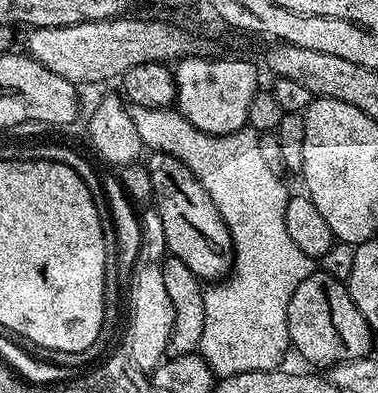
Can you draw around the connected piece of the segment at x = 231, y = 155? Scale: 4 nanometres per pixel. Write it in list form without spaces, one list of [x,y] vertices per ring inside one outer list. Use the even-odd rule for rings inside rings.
[[[130,107],[130,116],[132,117],[132,125],[136,125],[136,133],[140,133],[140,141],[143,148],[149,149],[151,152],[159,151],[165,155],[176,157],[176,161],[180,161],[194,174],[196,181],[200,181],[200,185],[204,185],[204,193],[208,193],[208,197],[212,197],[212,205],[216,205],[216,209],[220,213],[220,217],[226,223],[226,228],[230,230],[232,237],[232,245],[234,246],[234,265],[229,275],[225,276],[221,281],[214,281],[204,290],[204,337],[200,337],[200,345],[198,351],[203,359],[206,360],[208,366],[213,369],[215,376],[221,377],[231,375],[232,373],[252,373],[253,371],[277,371],[283,366],[282,358],[286,355],[286,350],[291,350],[290,334],[288,333],[288,301],[292,301],[292,293],[296,293],[300,281],[304,281],[304,277],[314,274],[316,270],[315,260],[308,257],[308,253],[304,253],[300,249],[296,249],[296,241],[292,241],[292,237],[288,237],[288,228],[284,226],[284,213],[286,212],[286,200],[288,198],[288,190],[281,183],[279,172],[268,169],[268,164],[260,158],[260,145],[258,144],[259,132],[253,127],[247,125],[241,131],[236,133],[228,133],[227,135],[209,135],[200,129],[196,129],[177,109],[165,107],[164,109],[144,109],[143,107]]]

